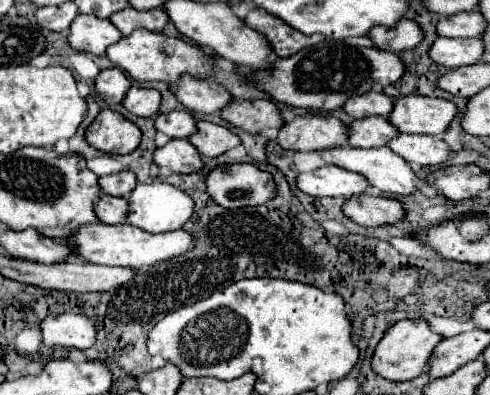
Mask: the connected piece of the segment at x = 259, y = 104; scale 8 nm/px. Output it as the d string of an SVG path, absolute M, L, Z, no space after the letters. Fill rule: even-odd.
M234 100L230 108L222 110L222 118L236 128L242 128L250 134L258 134L264 128L282 128L284 118L272 100Z

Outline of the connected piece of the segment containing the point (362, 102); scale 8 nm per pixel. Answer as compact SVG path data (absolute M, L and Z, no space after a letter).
M368 92L364 96L350 98L344 104L344 110L352 118L364 118L364 116L390 116L394 106L394 98L382 94L382 92Z

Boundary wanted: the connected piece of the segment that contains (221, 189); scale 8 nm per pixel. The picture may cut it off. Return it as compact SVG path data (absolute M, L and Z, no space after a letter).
M248 162L214 168L206 184L210 198L224 208L260 206L276 196L274 176Z

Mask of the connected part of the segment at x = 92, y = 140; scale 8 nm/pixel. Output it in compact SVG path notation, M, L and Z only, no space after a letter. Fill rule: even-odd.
M110 108L102 110L86 130L88 144L106 154L130 154L138 148L140 138L140 128Z

